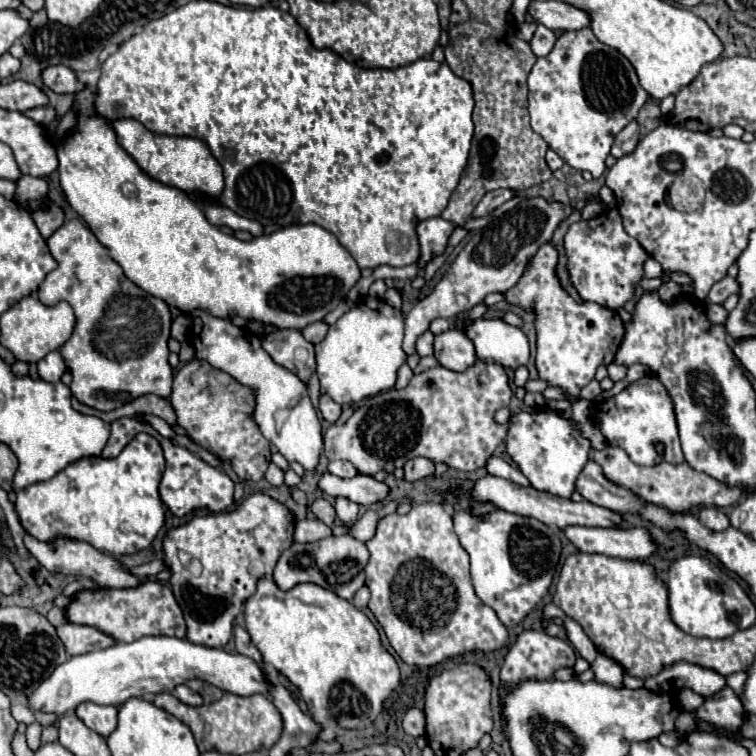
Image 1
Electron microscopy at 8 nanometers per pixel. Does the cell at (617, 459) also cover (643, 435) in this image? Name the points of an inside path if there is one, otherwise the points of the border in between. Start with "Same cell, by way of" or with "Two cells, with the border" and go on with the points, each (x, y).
Two cells, with the border (608, 444), (624, 449), (628, 457), (636, 465), (652, 466), (663, 462), (677, 465), (685, 460)

